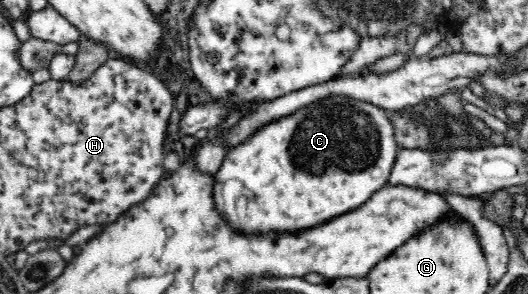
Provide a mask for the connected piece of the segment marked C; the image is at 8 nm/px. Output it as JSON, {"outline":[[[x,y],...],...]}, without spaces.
{"outline":[[[330,96],[316,104],[296,110],[296,114],[276,119],[255,130],[244,142],[232,147],[215,176],[213,186],[216,209],[238,232],[282,230],[294,232],[316,228],[320,222],[362,206],[370,196],[389,182],[399,150],[394,125],[386,109],[368,102]]]}

